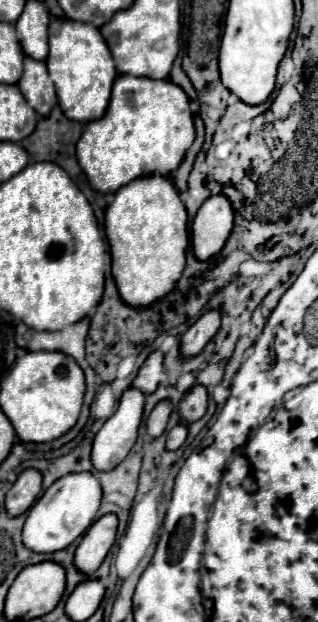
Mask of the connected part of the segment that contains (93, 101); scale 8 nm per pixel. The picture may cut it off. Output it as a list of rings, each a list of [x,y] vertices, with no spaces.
[[[54,18],[50,22],[48,42],[50,42],[50,54],[46,58],[46,66],[56,86],[58,104],[62,112],[66,114],[66,118],[90,122],[102,116],[110,100],[110,90],[116,78],[116,68],[114,68],[114,60],[110,56],[110,50],[100,30],[86,22]]]

